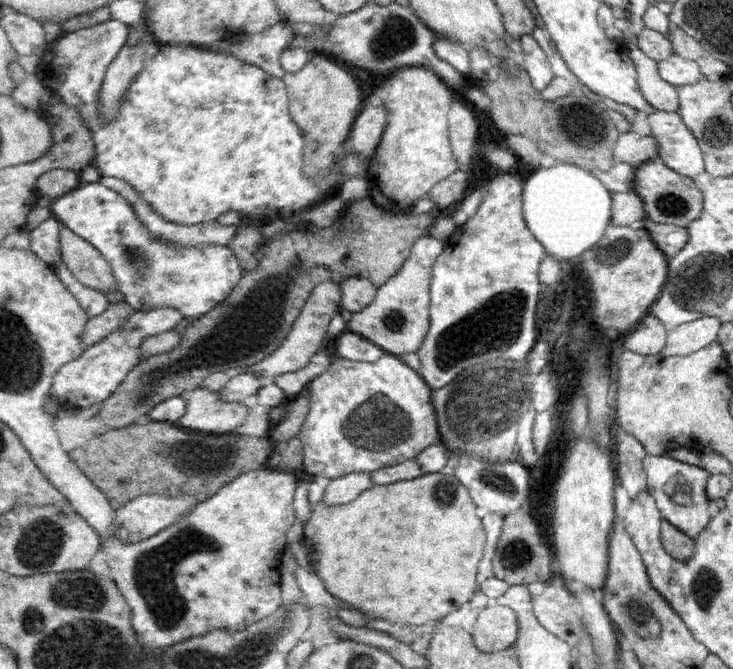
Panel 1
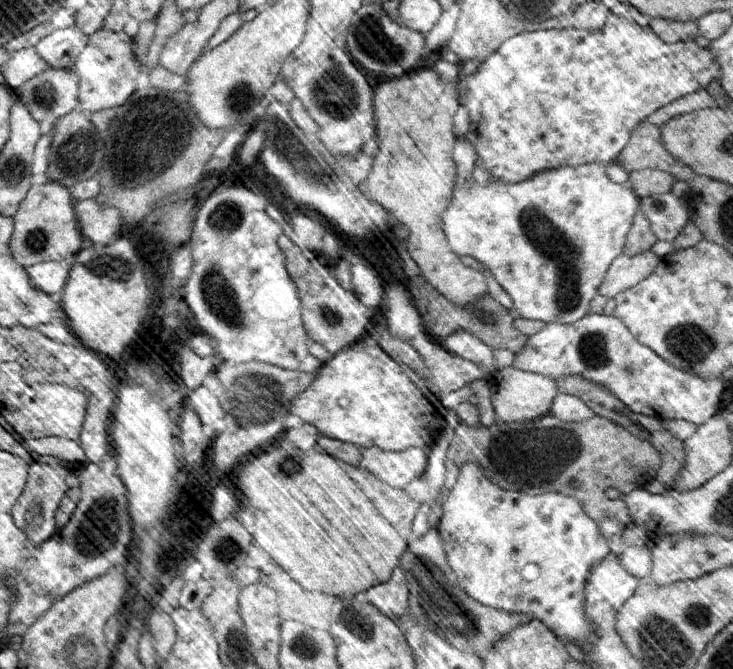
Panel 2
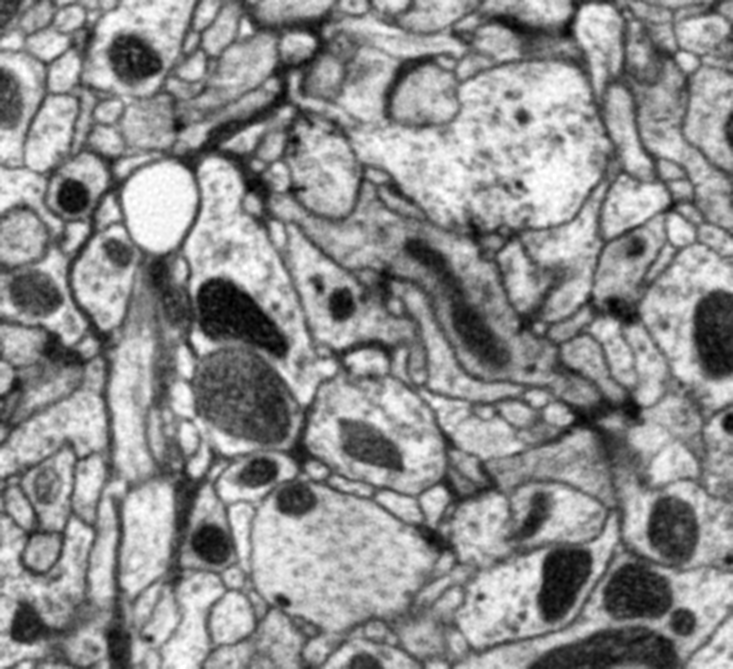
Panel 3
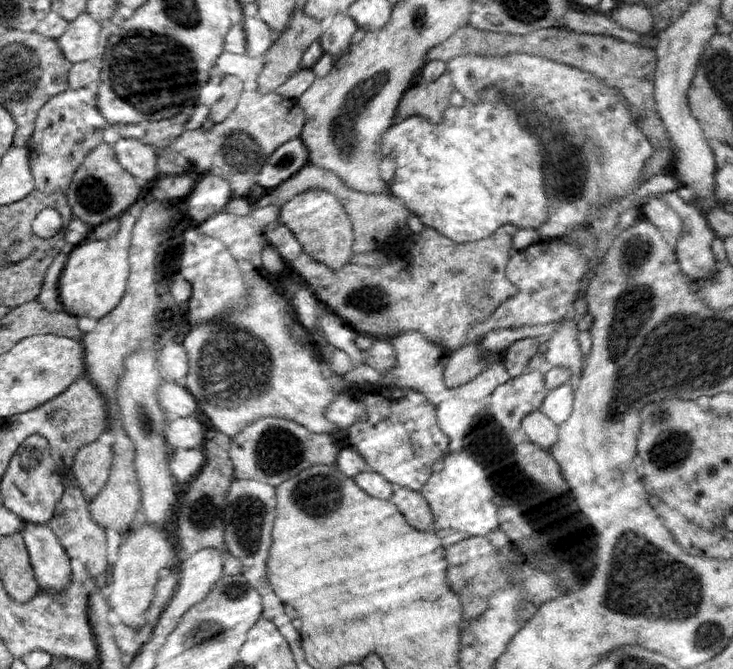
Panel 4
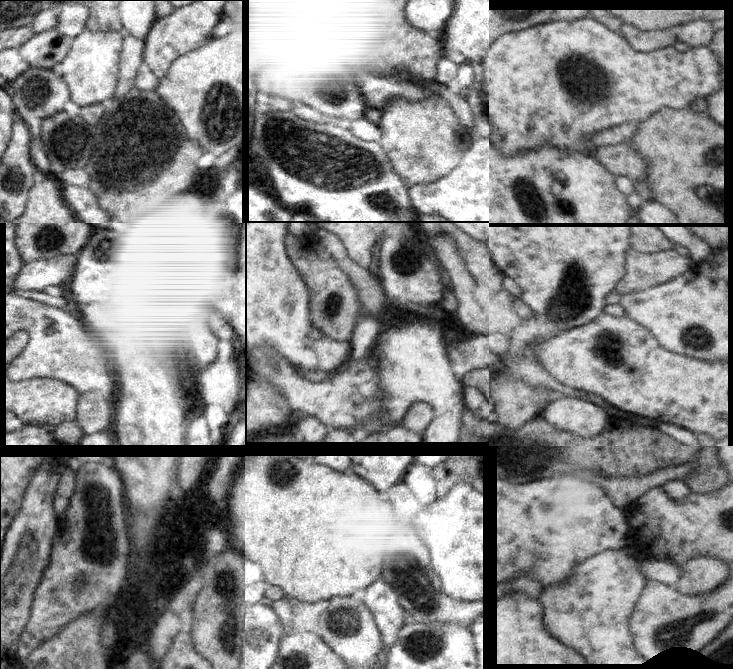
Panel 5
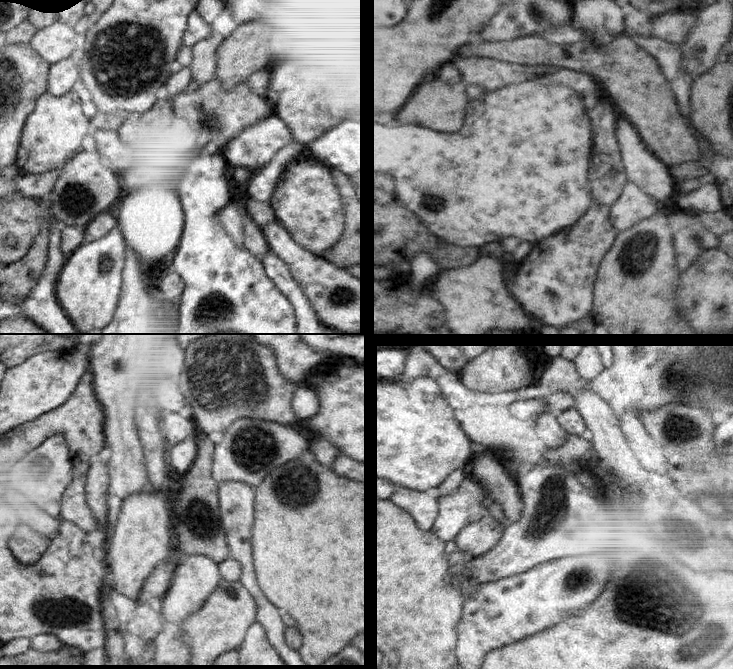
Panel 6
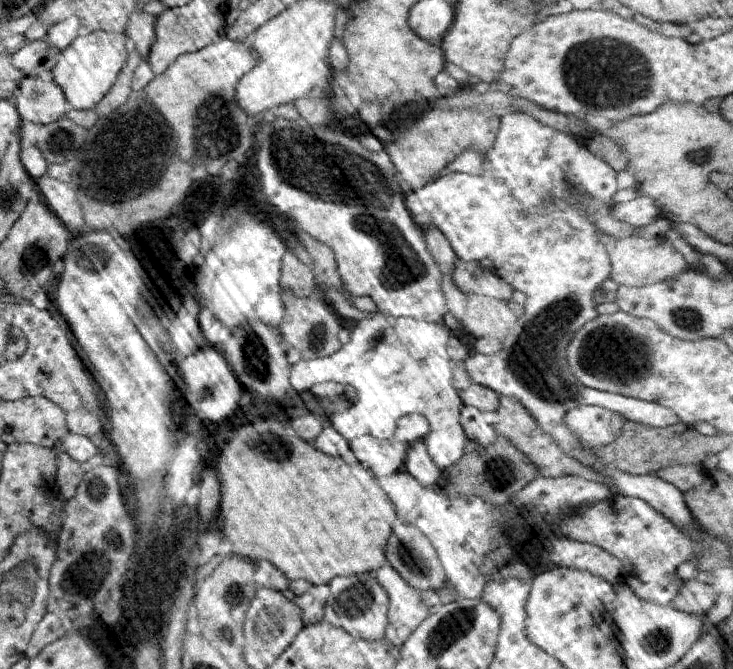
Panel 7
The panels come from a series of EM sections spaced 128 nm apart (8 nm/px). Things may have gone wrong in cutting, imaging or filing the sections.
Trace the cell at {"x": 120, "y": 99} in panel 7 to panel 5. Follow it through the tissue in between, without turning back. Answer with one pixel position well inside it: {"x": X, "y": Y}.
{"x": 132, "y": 52}

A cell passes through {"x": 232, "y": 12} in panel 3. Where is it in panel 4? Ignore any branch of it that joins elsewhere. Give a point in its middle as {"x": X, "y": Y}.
{"x": 232, "y": 87}

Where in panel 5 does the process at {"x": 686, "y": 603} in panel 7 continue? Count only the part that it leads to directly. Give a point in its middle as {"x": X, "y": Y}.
{"x": 701, "y": 575}

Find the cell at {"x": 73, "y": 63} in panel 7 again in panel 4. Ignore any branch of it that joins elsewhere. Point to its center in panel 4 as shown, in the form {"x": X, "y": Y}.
{"x": 156, "y": 65}

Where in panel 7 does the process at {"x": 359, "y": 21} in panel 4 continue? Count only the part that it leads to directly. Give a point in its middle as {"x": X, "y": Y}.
{"x": 431, "y": 19}

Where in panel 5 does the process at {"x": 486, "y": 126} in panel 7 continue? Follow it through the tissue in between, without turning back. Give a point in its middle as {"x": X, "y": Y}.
{"x": 420, "y": 139}

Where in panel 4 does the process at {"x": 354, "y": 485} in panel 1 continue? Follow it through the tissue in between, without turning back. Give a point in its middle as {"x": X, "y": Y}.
{"x": 412, "y": 504}

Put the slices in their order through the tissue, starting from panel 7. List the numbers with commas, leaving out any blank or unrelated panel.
7, 5, 2, 1, 3, 6, 4

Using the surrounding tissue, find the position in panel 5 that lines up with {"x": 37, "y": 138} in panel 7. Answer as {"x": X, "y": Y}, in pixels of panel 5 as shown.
{"x": 41, "y": 137}

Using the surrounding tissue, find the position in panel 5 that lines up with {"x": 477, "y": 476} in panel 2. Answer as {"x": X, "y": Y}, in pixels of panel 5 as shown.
{"x": 468, "y": 479}

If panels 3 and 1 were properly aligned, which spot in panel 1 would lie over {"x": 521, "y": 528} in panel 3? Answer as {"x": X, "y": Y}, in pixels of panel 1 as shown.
{"x": 209, "y": 522}

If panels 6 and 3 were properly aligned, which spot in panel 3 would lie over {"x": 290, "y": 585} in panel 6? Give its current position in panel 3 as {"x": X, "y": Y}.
{"x": 287, "y": 588}

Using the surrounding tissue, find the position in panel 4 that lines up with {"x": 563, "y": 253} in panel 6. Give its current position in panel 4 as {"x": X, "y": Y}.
{"x": 563, "y": 249}

